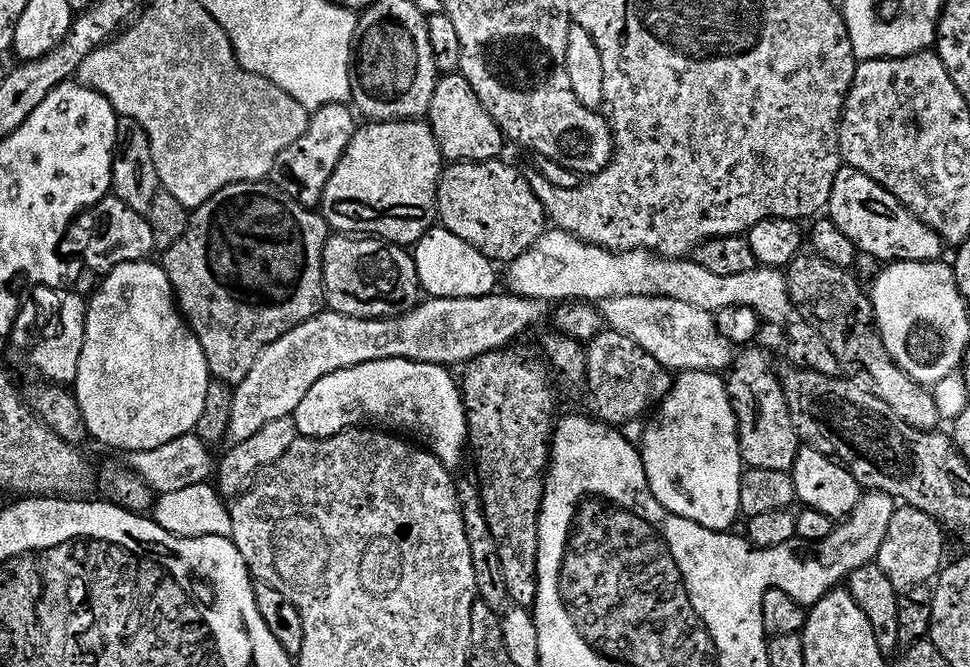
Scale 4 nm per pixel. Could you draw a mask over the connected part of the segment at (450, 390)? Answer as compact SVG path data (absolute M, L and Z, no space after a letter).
M390 357L388 360L362 362L350 369L338 370L322 378L310 394L302 399L297 407L294 419L296 431L301 437L324 440L328 436L337 436L340 432L359 429L361 426L375 426L380 430L399 430L401 433L413 432L417 441L423 442L433 456L449 470L456 470L466 460L468 444L468 414L464 409L464 397L457 377L452 377L442 364L424 364L422 361L403 360Z

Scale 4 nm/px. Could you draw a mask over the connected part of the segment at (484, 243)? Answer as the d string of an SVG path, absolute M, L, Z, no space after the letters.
M499 159L449 163L440 177L436 210L439 223L447 232L462 238L493 262L511 262L541 243L546 232L546 217L543 204L535 197L525 173L500 163Z

